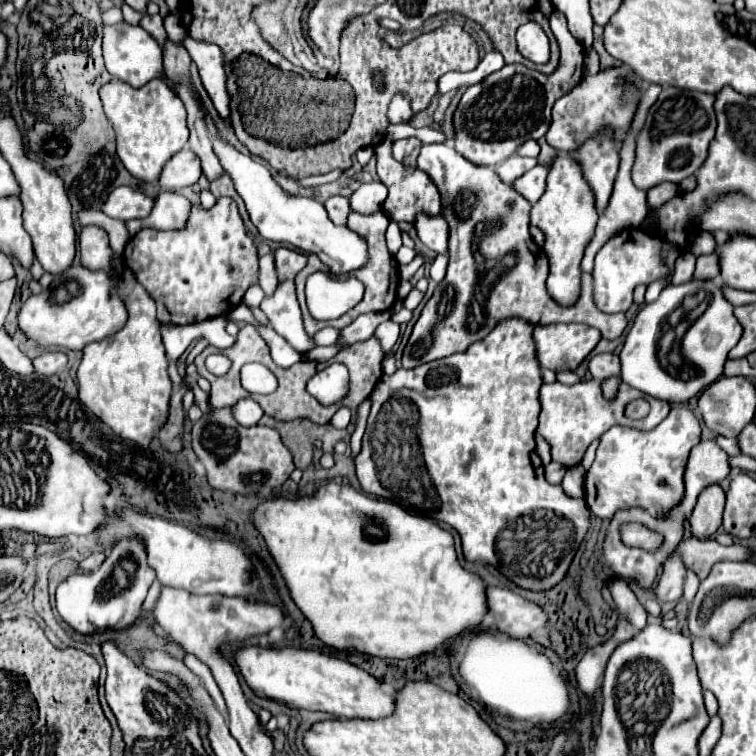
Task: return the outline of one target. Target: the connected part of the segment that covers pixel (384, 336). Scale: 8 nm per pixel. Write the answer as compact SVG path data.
M385 320L377 326L375 330L375 338L381 342L381 350L383 350L383 356L389 358L391 356L391 348L395 346L397 338L399 338L399 324L395 324L393 320Z

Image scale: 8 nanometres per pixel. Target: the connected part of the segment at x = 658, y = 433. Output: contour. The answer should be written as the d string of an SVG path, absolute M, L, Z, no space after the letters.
M677 406L653 430L641 432L627 426L613 426L601 436L595 462L585 476L585 502L603 520L611 520L617 510L643 508L653 518L673 510L685 494L685 466L693 446L701 442L701 426L691 410Z

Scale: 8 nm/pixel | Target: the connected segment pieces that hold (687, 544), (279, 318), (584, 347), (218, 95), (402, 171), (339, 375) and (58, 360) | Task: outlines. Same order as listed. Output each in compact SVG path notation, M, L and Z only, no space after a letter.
M685 536L673 554L683 558L685 570L691 570L697 574L699 580L705 580L713 568L713 564L723 560L749 560L749 548L733 544L733 546L721 546L713 538L689 538Z
M281 280L271 296L265 296L259 304L261 312L269 318L269 324L299 352L305 354L315 348L309 334L305 334L299 302L295 296L295 282Z
M549 324L549 326L535 326L533 338L537 342L537 358L541 368L551 368L555 372L561 370L573 372L597 346L597 342L601 340L601 332L587 324Z
M185 36L183 46L187 48L191 60L199 68L201 82L213 100L217 112L223 118L229 118L229 96L225 92L225 70L223 70L223 52L219 52L219 46L195 40L191 36Z
M383 144L375 148L375 154L377 154L377 174L389 190L389 196L383 204L383 210L391 220L411 222L411 218L415 216L415 210L431 210L431 214L441 212L441 194L439 194L437 186L433 184L433 180L423 170L405 166L403 162L397 162L391 156L391 150L383 150Z
M331 364L323 368L307 382L307 392L321 404L339 402L339 398L343 398L347 392L347 368L343 364Z
M43 352L39 358L33 360L33 366L37 374L53 376L67 366L67 356L65 352Z

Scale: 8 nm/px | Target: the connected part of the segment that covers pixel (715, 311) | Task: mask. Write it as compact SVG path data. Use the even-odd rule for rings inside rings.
M689 280L679 286L669 284L653 304L645 304L635 316L619 354L621 380L669 404L687 402L723 376L727 354L739 342L741 332L743 328L733 316L733 306L723 298L719 282ZM677 310L681 310L681 316L673 320L671 316ZM685 324L687 328L683 330ZM663 336L673 336L667 350L677 350L677 354L663 356L663 342L667 342Z

